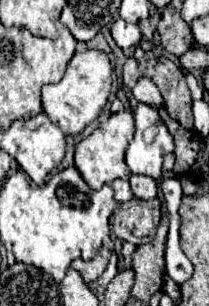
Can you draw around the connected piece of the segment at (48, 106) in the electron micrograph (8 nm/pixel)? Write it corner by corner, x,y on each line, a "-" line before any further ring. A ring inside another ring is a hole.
77,50
65,70
65,76
57,84
41,88
43,112
63,130
63,134
81,134
107,104
111,92
111,62
101,50

